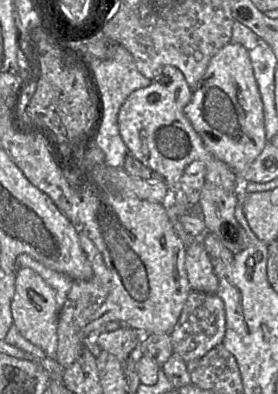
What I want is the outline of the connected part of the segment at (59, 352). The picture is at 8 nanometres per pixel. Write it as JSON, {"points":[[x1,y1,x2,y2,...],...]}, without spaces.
{"points":[[80,233,80,245,91,263,93,275,87,280,73,280,67,298,59,311,57,324,58,340,54,359,64,369,70,367,81,355,84,348,82,330,92,320,92,316,104,303,110,291,111,277,107,272,101,254,93,242,82,233]]}

